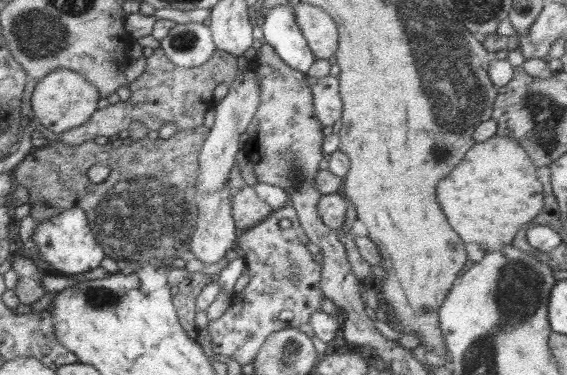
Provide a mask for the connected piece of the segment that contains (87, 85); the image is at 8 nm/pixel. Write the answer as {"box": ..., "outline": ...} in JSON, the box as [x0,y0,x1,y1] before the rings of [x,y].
{"box":[31,69,100,135],"outline":[[[56,69],[38,80],[32,93],[31,106],[38,124],[59,135],[85,124],[97,110],[100,97],[97,88],[84,76],[66,69]]]}

